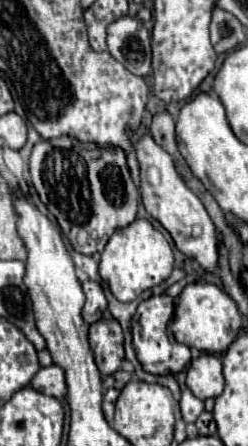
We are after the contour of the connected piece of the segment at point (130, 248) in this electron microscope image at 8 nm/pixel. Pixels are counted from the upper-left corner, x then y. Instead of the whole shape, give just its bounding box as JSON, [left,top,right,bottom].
[100,220,174,302]

